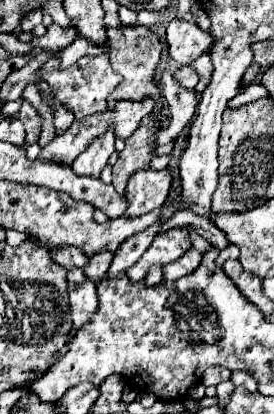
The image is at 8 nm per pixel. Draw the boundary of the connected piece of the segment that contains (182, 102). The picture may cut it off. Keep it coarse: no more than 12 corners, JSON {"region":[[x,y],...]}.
{"region":[[165,70],[159,88],[172,119],[157,132],[155,146],[174,140],[193,120],[197,94],[181,88],[171,92],[173,76]]}

